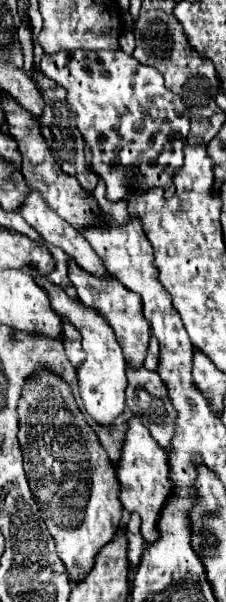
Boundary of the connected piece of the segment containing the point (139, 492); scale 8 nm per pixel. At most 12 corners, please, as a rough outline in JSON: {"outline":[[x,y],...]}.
{"outline":[[131,418],[117,462],[121,502],[145,544],[173,494],[167,454]]}

